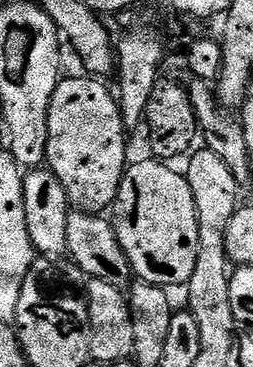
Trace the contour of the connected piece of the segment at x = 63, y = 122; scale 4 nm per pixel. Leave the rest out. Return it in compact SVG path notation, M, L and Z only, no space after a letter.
M79 75L61 79L52 95L46 164L77 209L100 214L116 203L118 186L130 163L128 144L124 141L126 129L113 89L111 92L103 79Z

